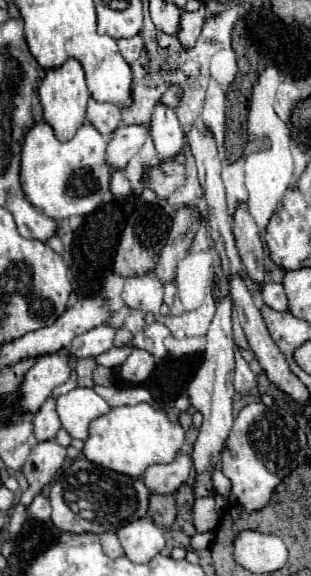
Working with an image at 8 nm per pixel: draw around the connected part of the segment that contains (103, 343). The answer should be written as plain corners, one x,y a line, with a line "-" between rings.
97,326
81,336
77,336
69,348
69,354
79,360
79,358
87,358
87,356
99,356
107,350
111,350
115,344
113,344
113,338
115,338
115,332
117,328
113,326

